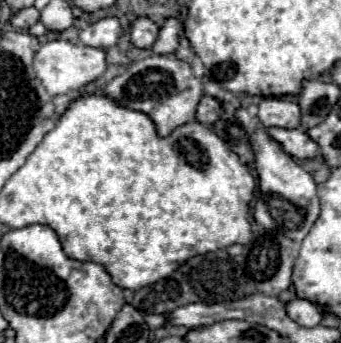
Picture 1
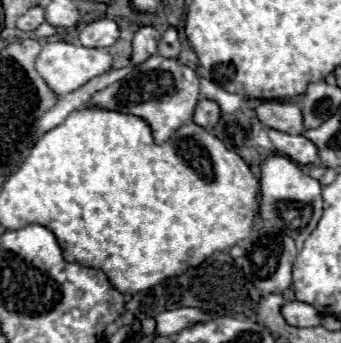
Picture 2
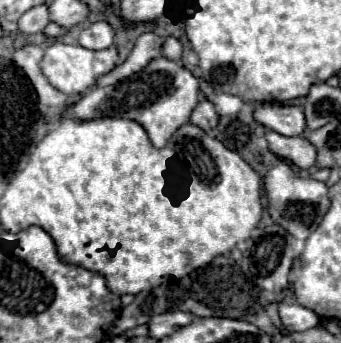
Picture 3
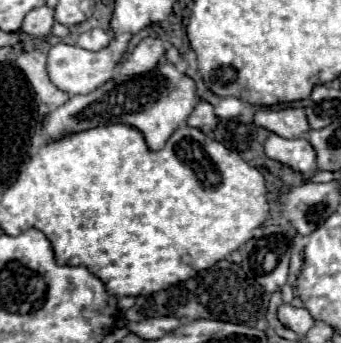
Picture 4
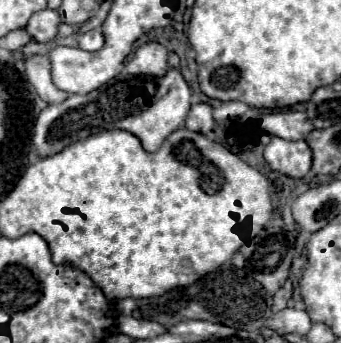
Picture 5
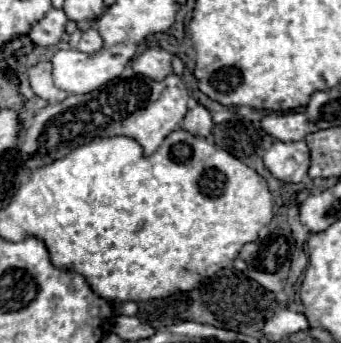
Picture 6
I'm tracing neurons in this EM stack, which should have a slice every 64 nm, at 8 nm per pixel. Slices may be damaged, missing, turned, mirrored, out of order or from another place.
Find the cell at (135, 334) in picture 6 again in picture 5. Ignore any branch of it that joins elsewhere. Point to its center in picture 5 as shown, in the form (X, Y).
(130, 326)

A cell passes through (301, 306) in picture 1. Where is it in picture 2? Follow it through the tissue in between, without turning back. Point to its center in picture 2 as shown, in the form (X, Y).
(299, 315)

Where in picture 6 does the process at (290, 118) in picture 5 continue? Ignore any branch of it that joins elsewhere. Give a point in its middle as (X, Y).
(294, 127)

